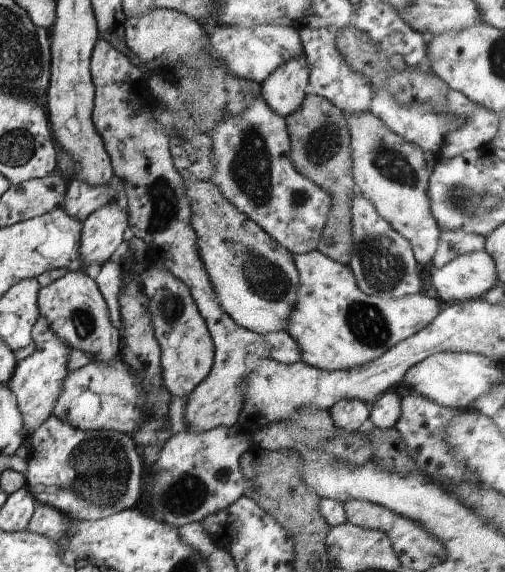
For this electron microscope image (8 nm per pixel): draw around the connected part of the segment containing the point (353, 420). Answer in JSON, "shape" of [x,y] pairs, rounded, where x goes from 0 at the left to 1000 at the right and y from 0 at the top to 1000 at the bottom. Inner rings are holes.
{"shape":[[[677,699],[651,717],[663,747],[687,757],[709,755],[731,741],[733,720],[711,699]]]}

